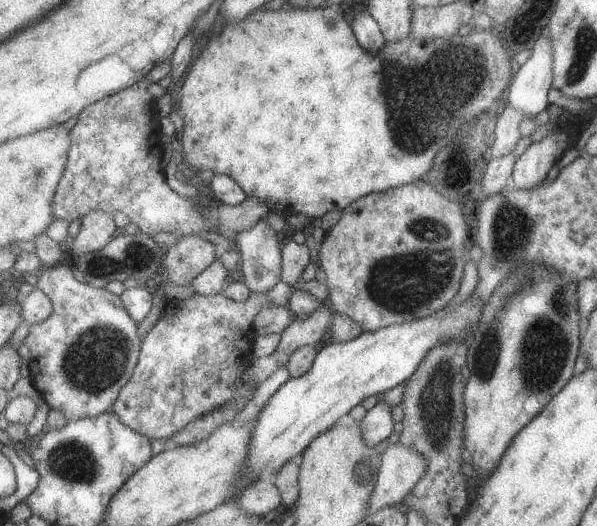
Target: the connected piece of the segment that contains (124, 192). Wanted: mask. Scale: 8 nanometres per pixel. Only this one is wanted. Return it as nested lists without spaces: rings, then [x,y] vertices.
[[[143,78],[137,84],[91,104],[79,114],[77,124],[69,131],[70,157],[53,202],[53,214],[56,219],[67,220],[70,224],[75,220],[81,222],[83,216],[87,216],[91,210],[113,214],[123,212],[141,228],[141,233],[149,236],[159,232],[199,236],[200,233],[219,228],[218,207],[211,206],[211,197],[199,193],[199,200],[189,200],[179,196],[167,184],[167,162],[163,162],[165,138],[161,133],[161,116],[156,110],[156,98],[147,92],[152,83]]]

